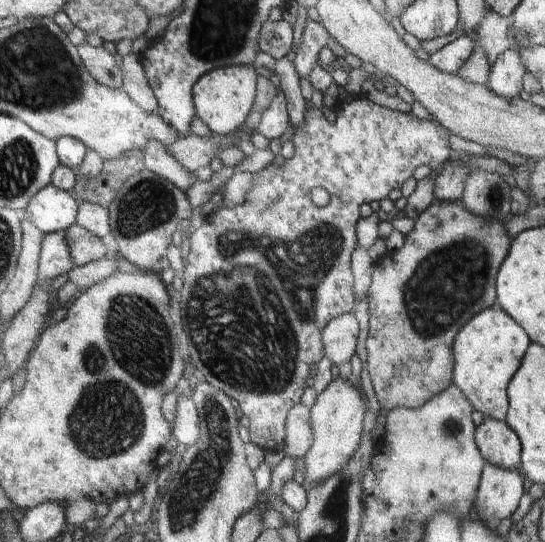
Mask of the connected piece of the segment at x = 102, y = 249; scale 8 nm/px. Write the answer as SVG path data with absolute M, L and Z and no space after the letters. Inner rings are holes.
M76 223L68 229L67 241L72 248L72 256L77 265L88 266L92 262L110 256L110 248L106 242L80 223Z

